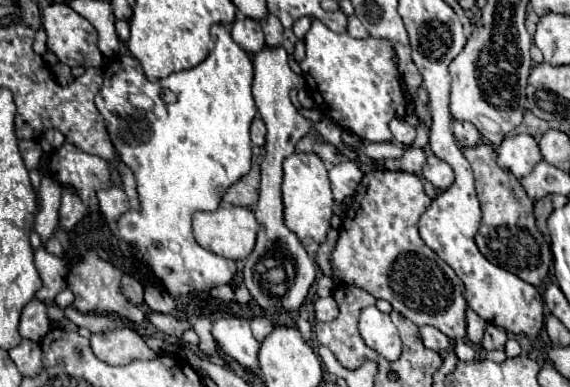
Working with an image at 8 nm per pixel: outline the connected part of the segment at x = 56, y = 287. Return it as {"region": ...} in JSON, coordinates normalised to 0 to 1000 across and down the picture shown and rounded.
{"region":[[[68,638],[61,649],[61,690],[75,721],[75,742],[65,752],[61,767],[82,788],[93,788],[96,762],[118,742],[118,731],[114,731],[118,695],[104,664],[93,664],[75,638]]]}

